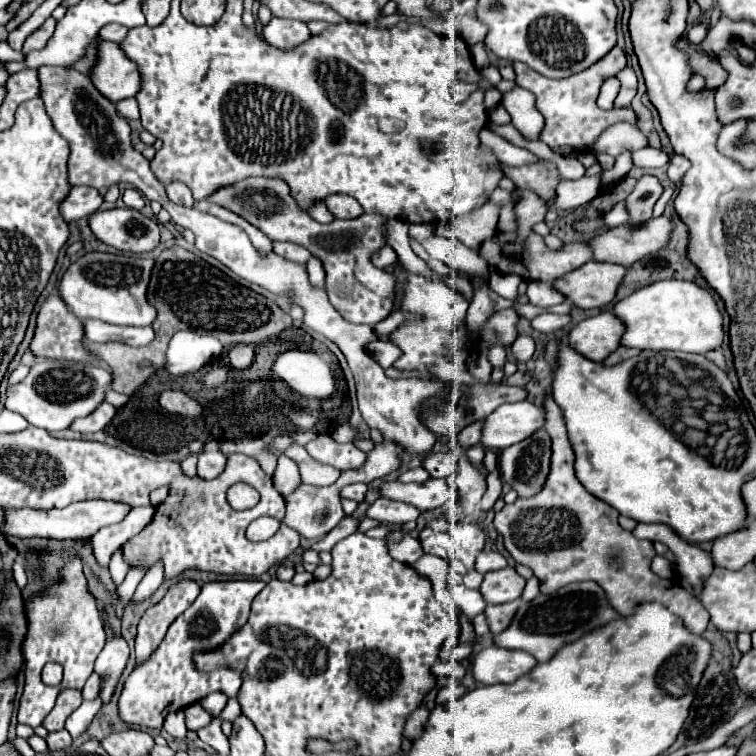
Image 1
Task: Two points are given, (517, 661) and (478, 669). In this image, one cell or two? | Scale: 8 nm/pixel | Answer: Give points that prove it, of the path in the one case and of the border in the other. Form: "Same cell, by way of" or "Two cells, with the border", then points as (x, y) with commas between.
Same cell, by way of (499, 666)

